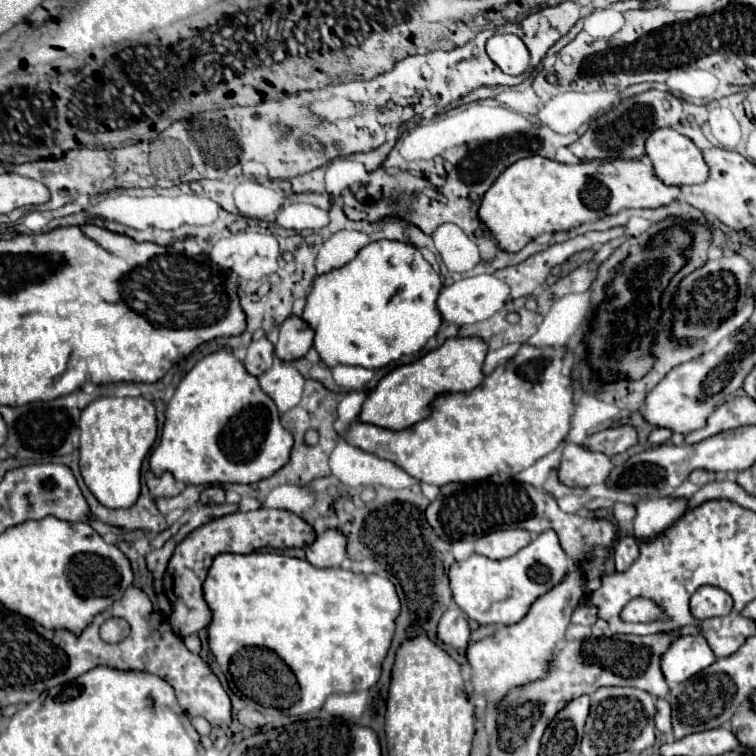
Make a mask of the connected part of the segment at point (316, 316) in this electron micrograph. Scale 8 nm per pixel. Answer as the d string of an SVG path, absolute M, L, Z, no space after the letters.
M377 240L361 248L355 260L351 260L343 268L315 278L313 290L307 296L307 306L301 318L315 332L313 348L329 368L337 364L361 366L371 370L383 368L405 354L419 352L425 346L425 342L437 334L441 318L435 300L441 286L443 282L439 274L431 268L431 264L421 256L421 252L415 246L397 240Z

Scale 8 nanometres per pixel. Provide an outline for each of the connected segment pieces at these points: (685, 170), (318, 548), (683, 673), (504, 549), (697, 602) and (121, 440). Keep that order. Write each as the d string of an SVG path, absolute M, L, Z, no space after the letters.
M659 128L651 138L647 138L647 156L653 162L655 174L669 186L685 186L685 184L701 184L709 178L709 166L703 158L703 152L695 146L695 142L673 128Z
M327 530L317 536L317 540L307 546L307 562L313 564L315 568L333 568L339 566L345 558L345 544L347 540L335 532Z
M679 636L667 654L663 654L661 670L669 684L679 684L715 662L715 654L703 636Z
M507 528L491 532L475 542L475 552L493 560L509 558L531 542L531 534L523 528Z
M701 586L691 596L691 614L695 618L713 618L713 616L725 616L733 608L731 596L715 586Z
M97 398L81 412L79 468L87 488L107 508L127 508L135 504L141 490L141 462L157 438L155 406L137 398Z

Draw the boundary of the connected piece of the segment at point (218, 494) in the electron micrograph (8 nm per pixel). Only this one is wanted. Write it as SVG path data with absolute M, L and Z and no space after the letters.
M207 486L201 492L201 504L223 504L225 502L225 492L219 486Z

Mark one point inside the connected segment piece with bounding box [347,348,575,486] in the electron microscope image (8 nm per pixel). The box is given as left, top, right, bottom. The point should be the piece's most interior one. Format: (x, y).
(507, 423)

